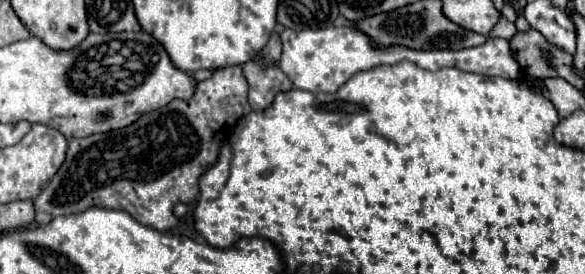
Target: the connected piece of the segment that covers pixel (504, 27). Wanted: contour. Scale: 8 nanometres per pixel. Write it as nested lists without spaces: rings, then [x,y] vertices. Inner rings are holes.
[[[501,16],[501,22],[495,26],[495,30],[489,34],[489,36],[499,36],[499,38],[505,38],[505,40],[511,40],[511,36],[515,36],[515,24],[511,24],[511,22],[507,22],[503,16]]]

